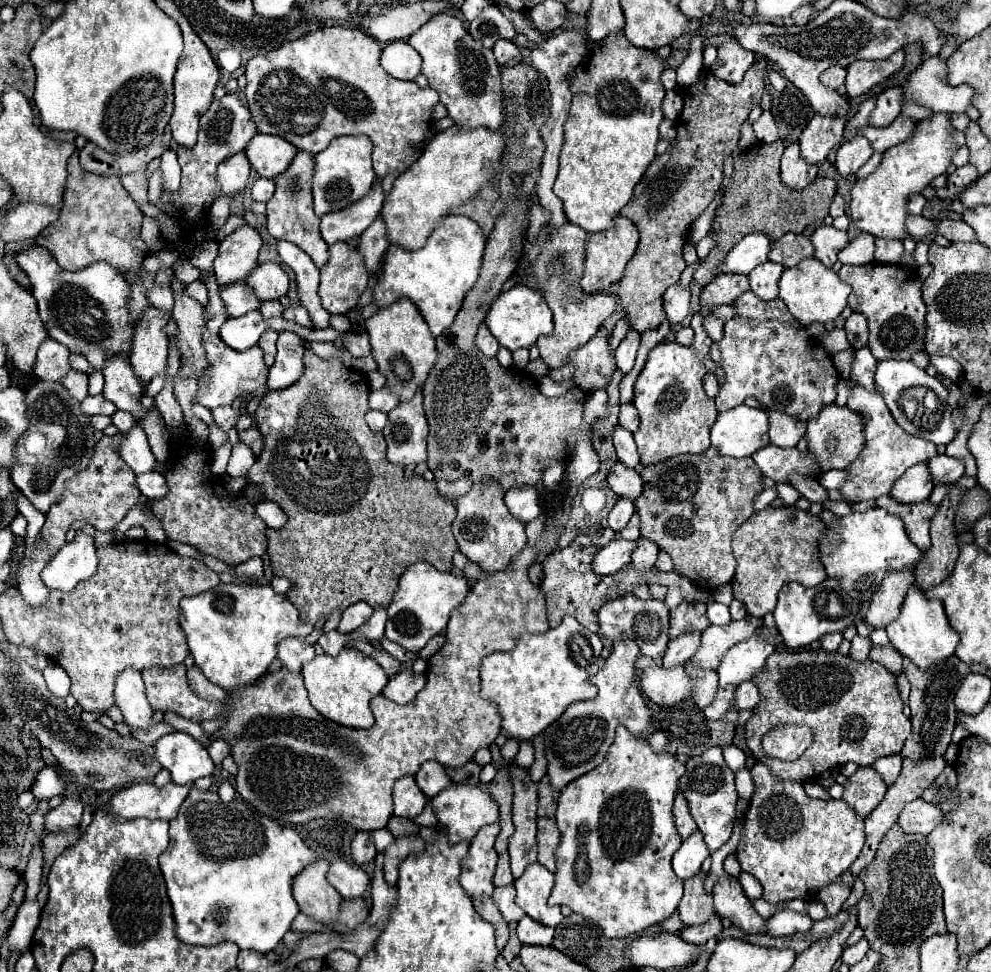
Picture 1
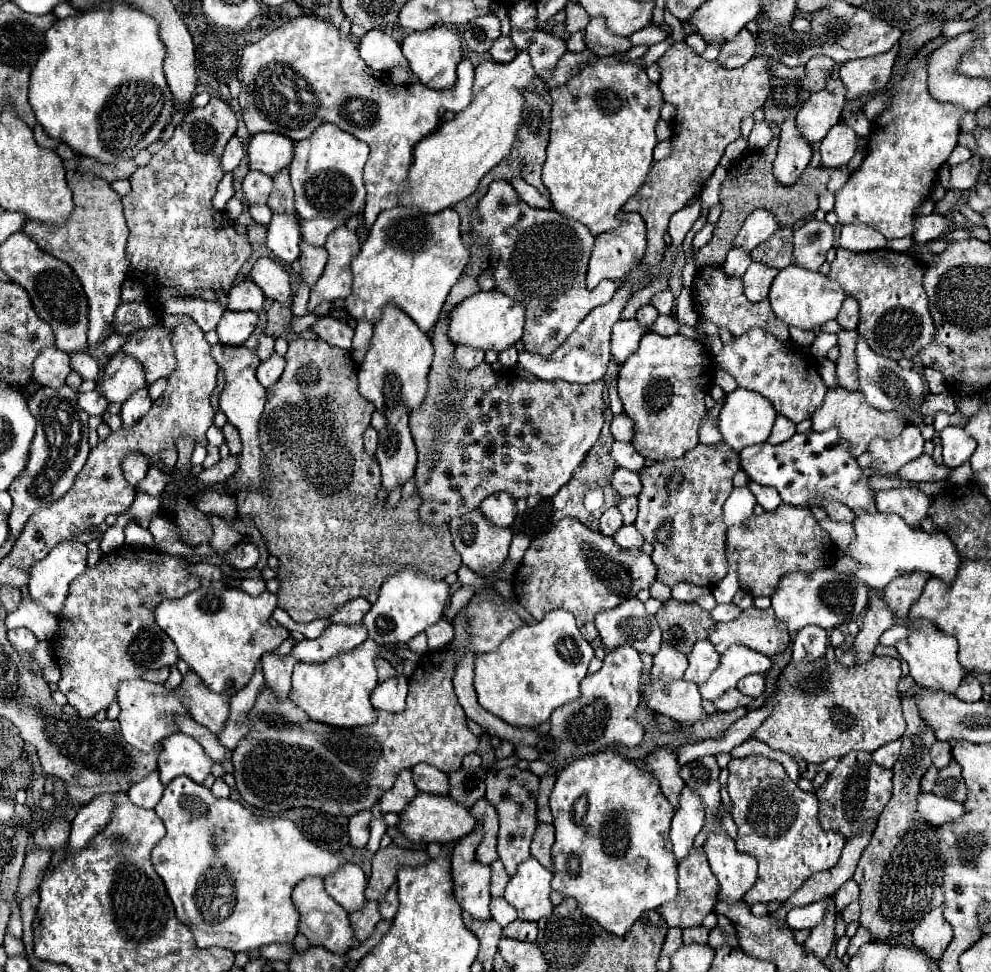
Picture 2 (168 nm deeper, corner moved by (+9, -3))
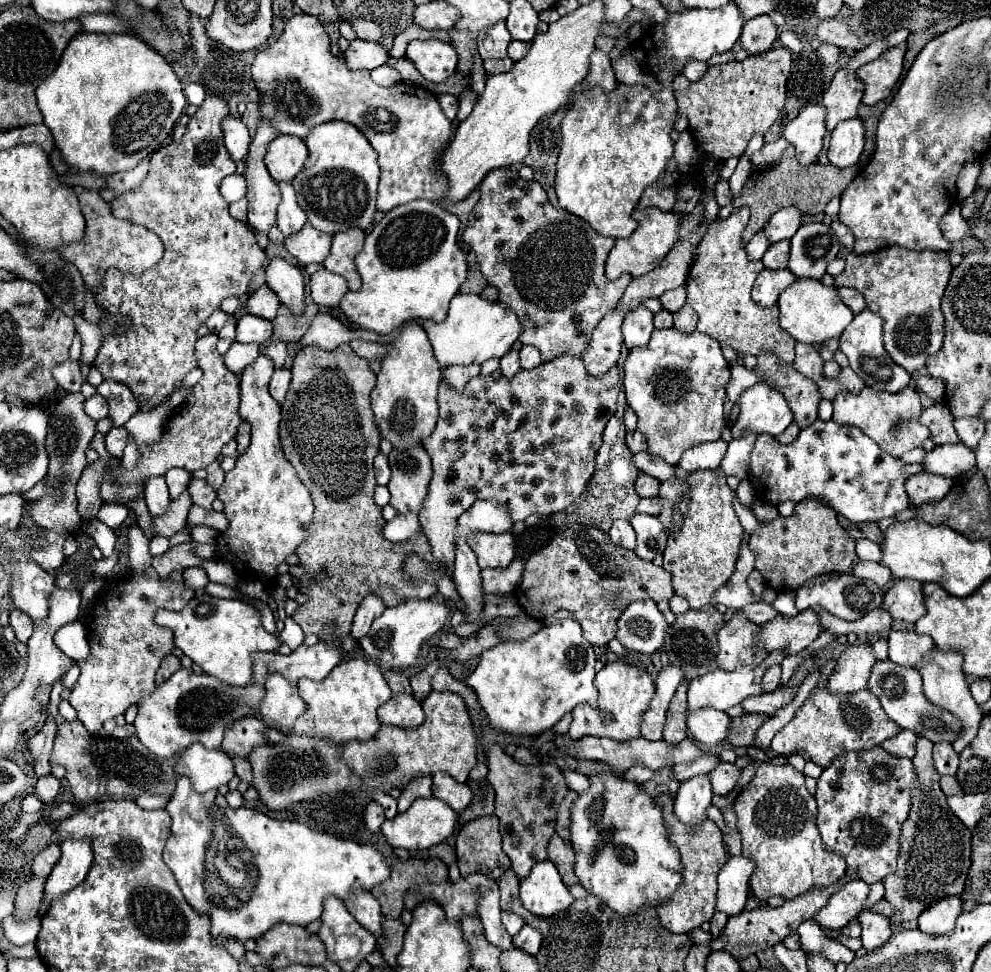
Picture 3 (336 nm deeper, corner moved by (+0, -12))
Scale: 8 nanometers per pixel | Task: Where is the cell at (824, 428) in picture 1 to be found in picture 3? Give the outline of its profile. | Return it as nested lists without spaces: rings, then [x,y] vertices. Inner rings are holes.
[[[863,388],[861,394],[837,394],[833,400],[833,420],[841,426],[857,426],[863,434],[871,436],[881,450],[891,454],[893,458],[903,456],[905,452],[917,448],[927,440],[929,428],[921,426],[919,422],[921,416],[921,402],[919,394],[913,388],[907,388],[905,392],[899,394],[889,394],[889,392],[873,392],[871,388]]]

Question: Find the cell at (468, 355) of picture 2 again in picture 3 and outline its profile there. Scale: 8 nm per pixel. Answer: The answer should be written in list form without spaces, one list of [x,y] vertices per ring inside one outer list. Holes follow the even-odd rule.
[[[469,364],[469,366],[449,366],[445,368],[443,372],[443,378],[445,382],[455,388],[455,390],[461,390],[471,378],[479,376],[481,374],[481,364]]]

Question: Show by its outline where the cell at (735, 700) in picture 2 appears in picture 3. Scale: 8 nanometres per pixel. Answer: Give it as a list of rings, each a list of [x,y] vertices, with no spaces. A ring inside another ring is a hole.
[[[781,688],[781,690],[775,690],[773,694],[749,696],[749,698],[745,698],[741,702],[741,708],[747,714],[767,714],[767,716],[773,716],[787,702],[789,702],[789,692],[785,692],[785,688]]]

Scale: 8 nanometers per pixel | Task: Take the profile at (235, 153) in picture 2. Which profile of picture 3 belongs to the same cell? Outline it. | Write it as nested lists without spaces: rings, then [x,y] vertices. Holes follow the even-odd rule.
[[[229,116],[223,120],[223,134],[225,134],[225,146],[227,146],[233,162],[245,160],[245,156],[249,152],[249,144],[251,144],[251,136],[249,136],[249,130],[245,128],[245,124],[239,118]]]

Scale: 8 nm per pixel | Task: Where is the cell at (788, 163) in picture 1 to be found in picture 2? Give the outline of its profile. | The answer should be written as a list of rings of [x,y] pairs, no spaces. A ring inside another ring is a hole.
[[[786,119],[780,125],[780,145],[774,161],[774,175],[784,185],[792,185],[798,181],[806,165],[810,163],[812,147],[800,135],[796,127],[796,119]]]

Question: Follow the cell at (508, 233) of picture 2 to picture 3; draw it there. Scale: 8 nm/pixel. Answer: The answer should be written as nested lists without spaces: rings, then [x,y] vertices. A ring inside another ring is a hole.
[[[509,168],[493,170],[481,182],[481,200],[469,216],[463,240],[477,254],[483,276],[499,290],[499,302],[517,314],[523,326],[519,342],[535,346],[545,362],[559,354],[579,356],[595,326],[601,322],[605,312],[621,300],[627,284],[631,282],[631,276],[621,276],[613,282],[605,280],[605,258],[615,244],[613,238],[603,238],[585,220],[569,214],[567,210],[553,208],[545,190],[535,180],[525,182]]]

